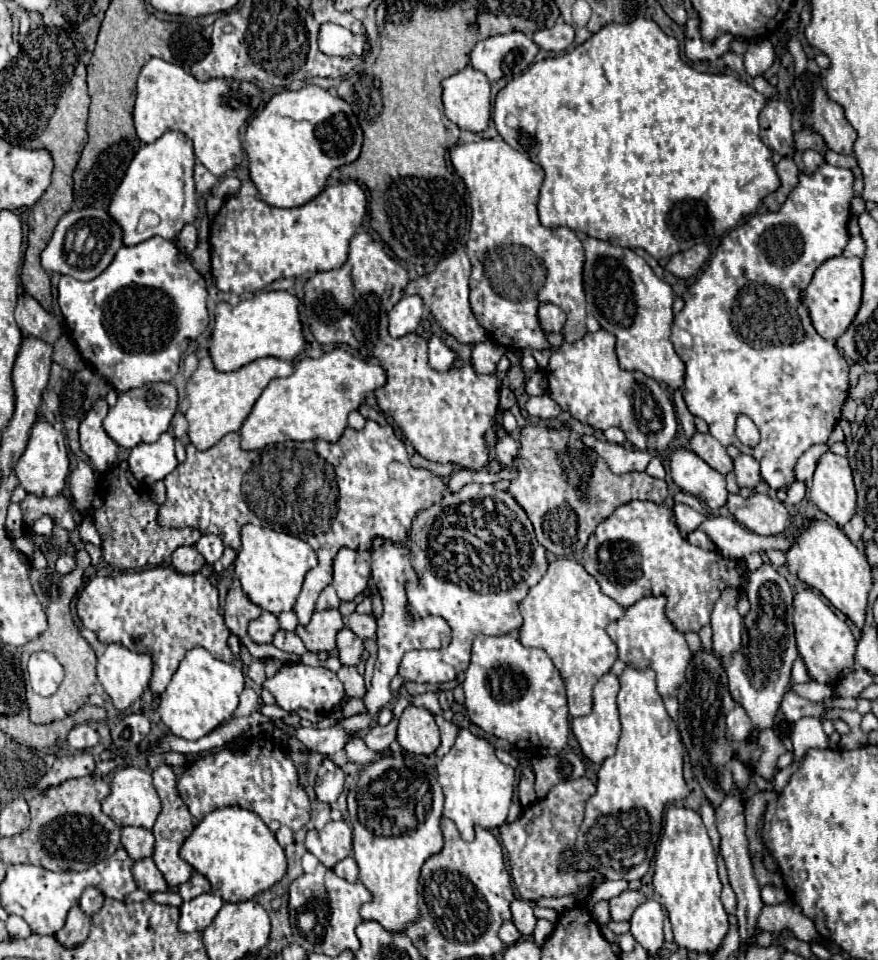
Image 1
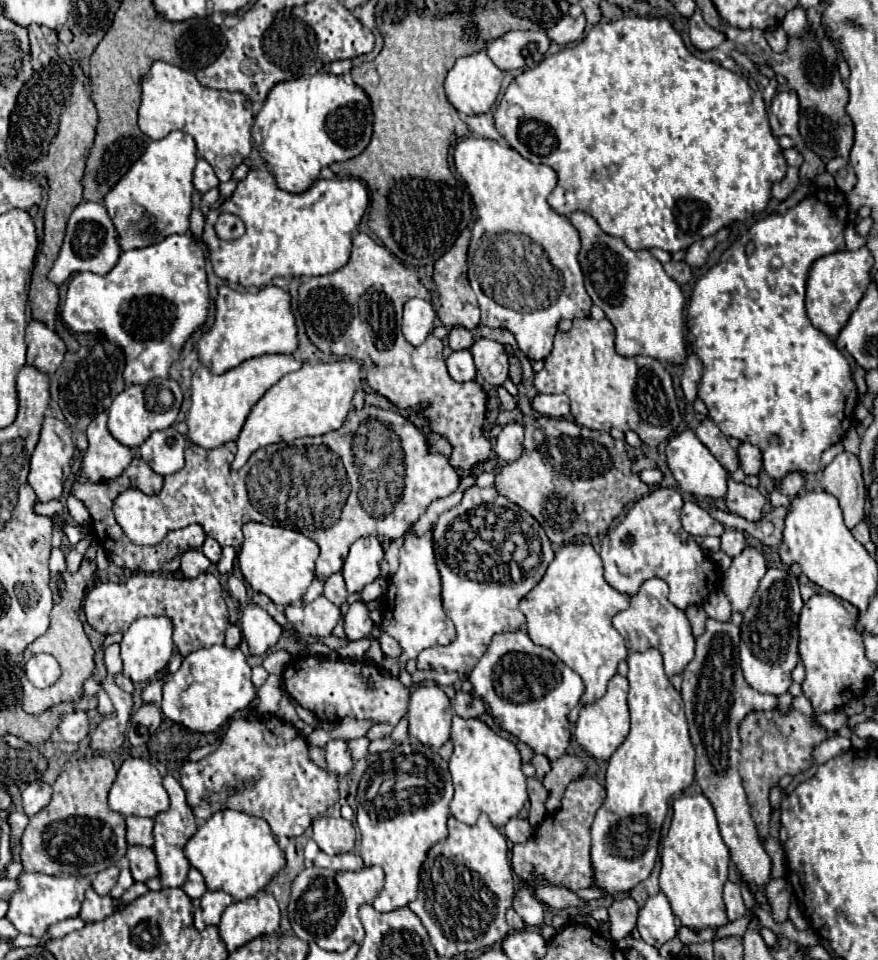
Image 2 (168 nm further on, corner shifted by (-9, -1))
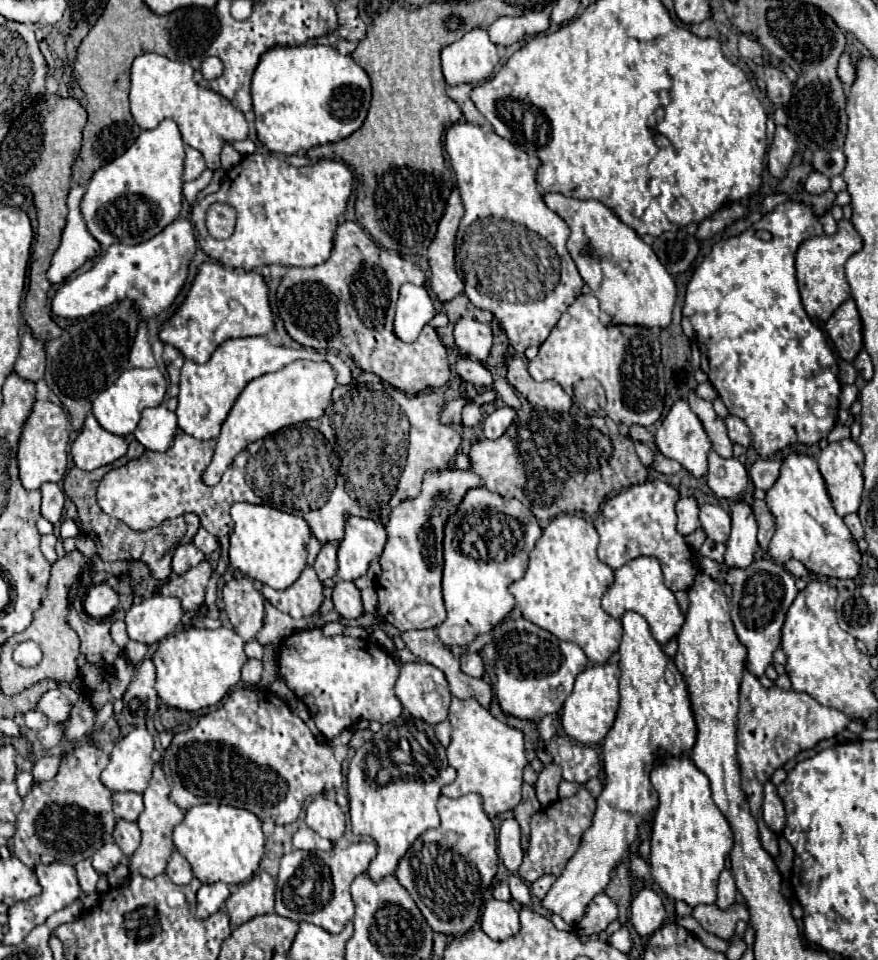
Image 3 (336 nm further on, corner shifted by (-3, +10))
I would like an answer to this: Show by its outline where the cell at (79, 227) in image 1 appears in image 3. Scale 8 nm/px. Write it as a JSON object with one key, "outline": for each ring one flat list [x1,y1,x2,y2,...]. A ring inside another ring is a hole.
{"outline":[[73,186,67,196,67,226,63,230,61,246,57,248,47,278,51,284,63,284,77,268,81,268,89,258,99,254,99,244,89,236,83,216,81,216,81,196,85,194,83,186]]}

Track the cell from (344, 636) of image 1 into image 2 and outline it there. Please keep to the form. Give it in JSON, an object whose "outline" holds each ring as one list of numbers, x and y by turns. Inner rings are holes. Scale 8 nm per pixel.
{"outline":[[353,603,345,615,345,635,349,641,361,641,371,637,373,621,369,619,369,609,365,603]]}

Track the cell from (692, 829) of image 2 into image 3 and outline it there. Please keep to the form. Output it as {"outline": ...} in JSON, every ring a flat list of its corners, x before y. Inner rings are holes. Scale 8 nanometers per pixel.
{"outline":[[657,750,655,766,651,770,651,784,659,792,659,806,653,818,651,832,651,874,653,880,661,886,665,894,673,900,685,900,689,906,697,904,715,904,717,898,717,876,725,866,725,858,733,848,733,832,727,818,715,806,711,798,709,778,695,768,687,754,671,756,665,750]]}

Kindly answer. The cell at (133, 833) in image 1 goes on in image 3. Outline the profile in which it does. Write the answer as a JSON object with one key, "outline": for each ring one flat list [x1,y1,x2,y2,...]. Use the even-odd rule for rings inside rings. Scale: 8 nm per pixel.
{"outline":[[115,792,113,794,113,812,125,820,137,820,143,812,143,796,137,792]]}

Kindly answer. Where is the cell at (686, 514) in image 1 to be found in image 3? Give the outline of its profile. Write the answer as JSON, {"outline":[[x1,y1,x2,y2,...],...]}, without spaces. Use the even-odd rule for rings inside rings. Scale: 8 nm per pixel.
{"outline":[[681,498,677,502,677,532,687,536,691,532,695,532,699,528,699,520,697,520,697,508,699,504,693,498]]}

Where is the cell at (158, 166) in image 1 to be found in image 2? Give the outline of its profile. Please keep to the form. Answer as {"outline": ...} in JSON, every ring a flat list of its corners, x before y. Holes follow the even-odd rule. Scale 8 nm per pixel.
{"outline":[[171,131,159,141,151,141,141,159,123,175,123,179,111,189,111,195,105,199,105,207,117,227,119,245,123,251,147,247,149,241,143,239,141,221,153,219,163,227,153,235,153,243,167,235,183,235,189,231,189,215,193,209,193,169,197,163,195,141,183,131]]}

